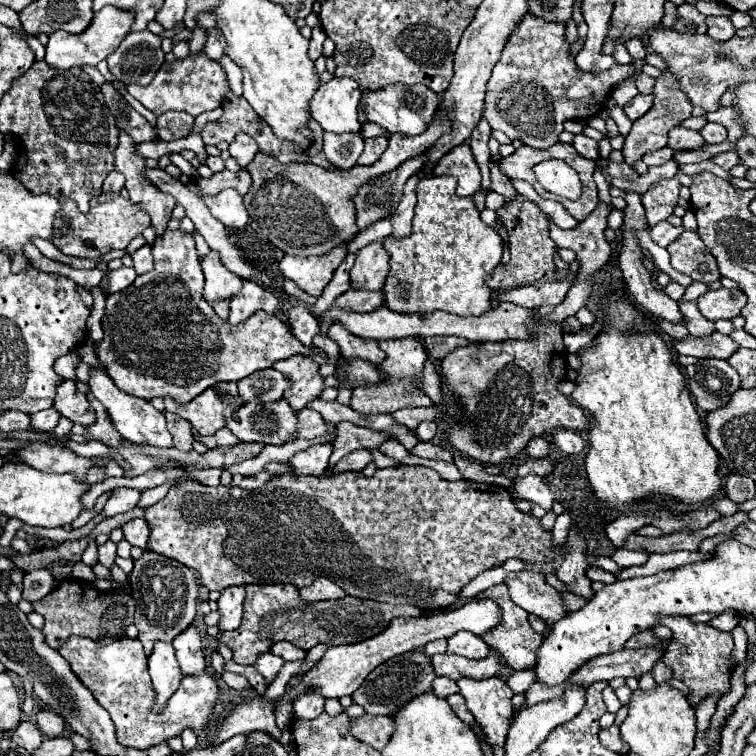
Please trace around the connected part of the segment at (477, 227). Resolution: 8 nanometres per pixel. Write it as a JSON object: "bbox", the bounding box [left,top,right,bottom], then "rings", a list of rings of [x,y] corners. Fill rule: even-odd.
{"bbox":[383,176,503,316],"rings":[[[429,176],[429,178],[423,178],[419,182],[419,190],[417,190],[417,206],[415,206],[415,218],[413,218],[413,232],[411,232],[411,236],[403,236],[403,238],[387,236],[387,238],[383,238],[383,248],[389,254],[389,266],[391,266],[389,274],[387,274],[387,280],[383,284],[385,306],[389,310],[403,312],[403,314],[427,314],[427,312],[435,312],[435,310],[445,310],[445,312],[451,312],[451,314],[457,314],[457,316],[481,316],[483,312],[487,312],[487,308],[491,308],[491,304],[493,304],[493,290],[487,288],[487,280],[491,278],[493,268],[501,262],[501,252],[503,252],[501,236],[479,218],[479,210],[477,210],[473,198],[471,196],[459,198],[455,188],[457,188],[457,180],[453,176]]]}

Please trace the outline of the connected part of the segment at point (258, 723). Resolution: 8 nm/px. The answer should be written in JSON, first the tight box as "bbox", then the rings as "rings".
{"bbox":[213,696,283,744],"rings":[[[255,696],[235,706],[235,710],[227,716],[221,726],[221,732],[213,738],[213,744],[221,744],[235,734],[249,734],[253,730],[267,730],[275,740],[281,738],[283,731],[278,728],[273,716],[275,702],[267,704],[263,696]]]}

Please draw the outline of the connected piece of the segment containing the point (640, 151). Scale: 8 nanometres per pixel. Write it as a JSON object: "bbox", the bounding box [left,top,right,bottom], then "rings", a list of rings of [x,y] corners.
{"bbox":[623,70,691,166],"rings":[[[667,70],[661,72],[661,76],[655,80],[653,96],[655,96],[655,100],[653,100],[651,110],[647,114],[643,114],[639,120],[633,122],[633,128],[631,128],[631,132],[625,138],[623,156],[625,156],[625,162],[629,166],[635,166],[635,162],[639,162],[643,154],[667,146],[667,134],[669,134],[669,130],[673,130],[675,126],[679,126],[681,120],[685,120],[685,118],[691,116],[691,102],[679,90],[679,82],[677,82],[677,78],[671,72],[667,72]]]}

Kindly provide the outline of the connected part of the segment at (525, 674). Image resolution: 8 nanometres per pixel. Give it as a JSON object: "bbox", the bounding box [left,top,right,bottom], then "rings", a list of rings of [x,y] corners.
{"bbox":[507,668,537,694],"rings":[[[525,668],[523,672],[513,672],[513,674],[509,676],[507,684],[509,684],[509,688],[511,688],[515,694],[521,694],[521,692],[525,692],[535,680],[537,680],[535,668],[529,668],[529,670]]]}

